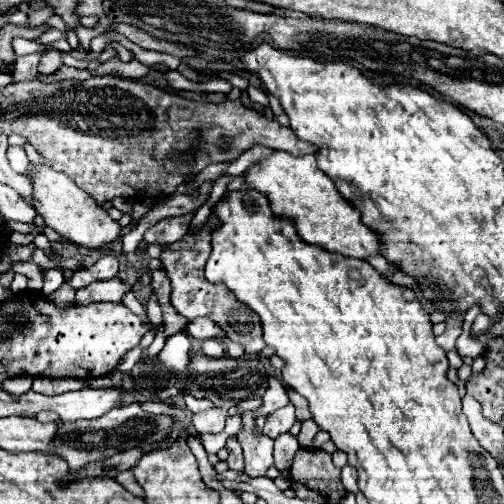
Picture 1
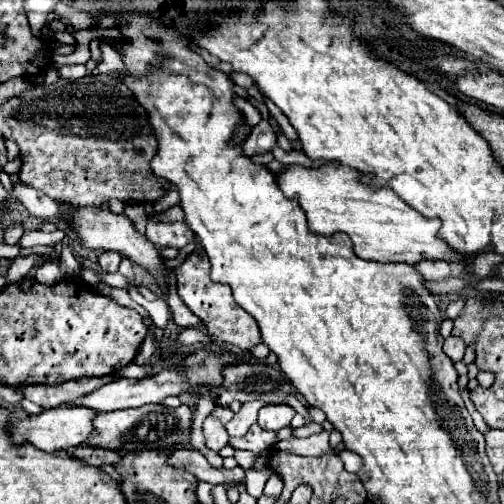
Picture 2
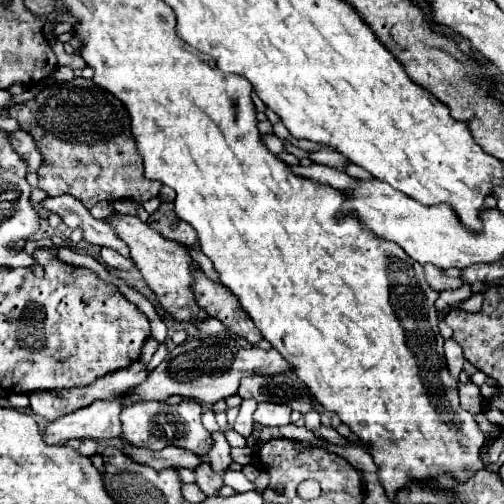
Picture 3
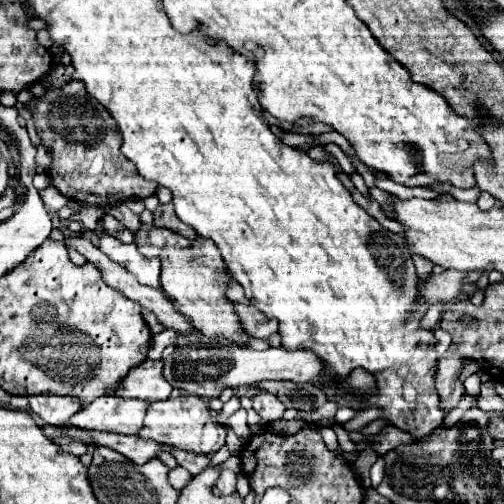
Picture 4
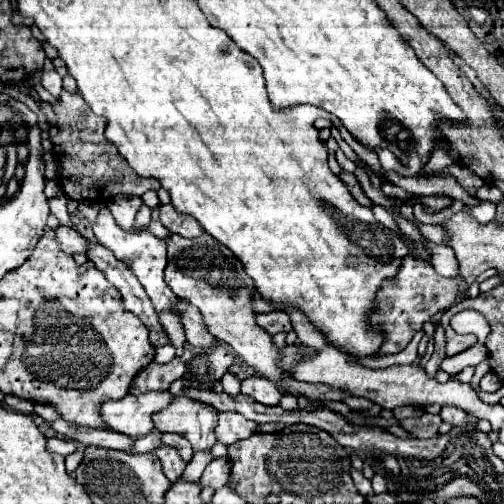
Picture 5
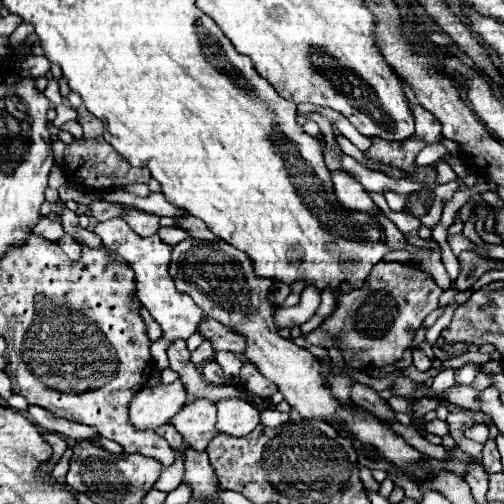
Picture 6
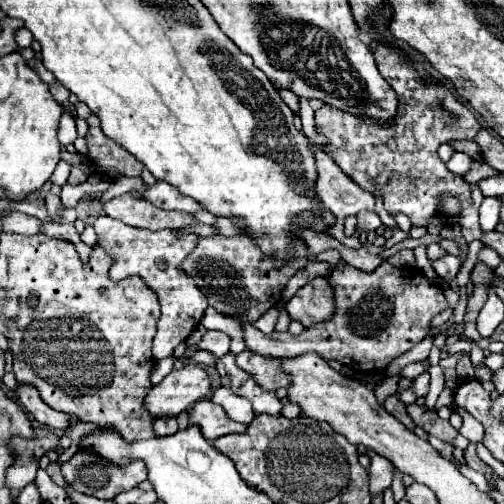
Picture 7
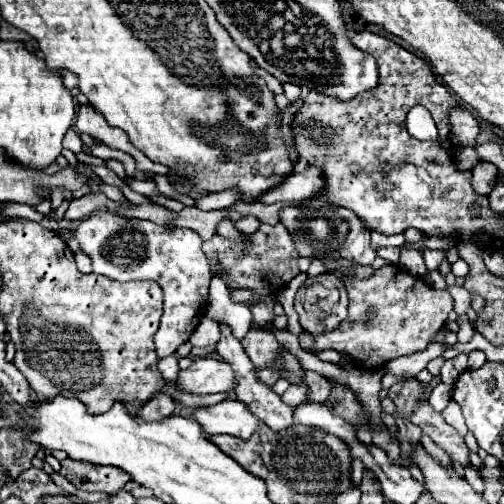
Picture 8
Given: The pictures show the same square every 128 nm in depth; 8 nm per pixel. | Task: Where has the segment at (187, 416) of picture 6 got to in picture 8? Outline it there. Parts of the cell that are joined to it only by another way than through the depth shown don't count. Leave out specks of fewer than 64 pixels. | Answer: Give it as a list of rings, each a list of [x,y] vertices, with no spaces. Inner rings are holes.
[[[222,400],[213,406],[198,408],[194,419],[208,436],[230,434],[242,440],[248,440],[262,426],[262,420],[240,400]]]

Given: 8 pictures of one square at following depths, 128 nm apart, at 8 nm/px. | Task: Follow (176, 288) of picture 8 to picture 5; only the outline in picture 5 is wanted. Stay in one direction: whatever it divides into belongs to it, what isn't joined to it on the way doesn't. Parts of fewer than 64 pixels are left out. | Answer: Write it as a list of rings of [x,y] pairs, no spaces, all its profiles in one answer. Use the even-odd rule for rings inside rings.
[[[102,208],[98,220],[92,224],[92,228],[94,228],[96,240],[98,240],[100,244],[104,244],[106,248],[110,248],[118,260],[122,260],[124,264],[128,264],[128,266],[132,268],[132,272],[136,274],[136,278],[138,278],[140,284],[144,286],[148,298],[152,300],[154,310],[156,310],[156,314],[158,314],[158,320],[160,320],[160,324],[164,326],[166,334],[170,336],[172,346],[174,346],[174,348],[184,346],[184,344],[186,344],[186,332],[184,332],[184,326],[182,326],[182,322],[180,322],[180,320],[182,320],[182,314],[180,314],[180,310],[178,310],[178,306],[180,306],[184,300],[178,298],[178,296],[168,288],[168,284],[164,282],[164,268],[166,268],[166,262],[168,262],[168,260],[166,260],[166,242],[160,240],[160,238],[156,238],[156,236],[150,234],[150,232],[122,230],[122,228],[116,224],[116,220],[114,220],[114,216],[110,214],[108,208]]]

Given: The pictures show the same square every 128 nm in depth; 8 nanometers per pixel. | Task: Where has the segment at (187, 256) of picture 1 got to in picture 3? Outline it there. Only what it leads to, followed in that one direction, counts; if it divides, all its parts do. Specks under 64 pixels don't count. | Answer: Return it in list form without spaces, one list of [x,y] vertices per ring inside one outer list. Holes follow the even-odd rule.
[[[202,272],[196,276],[196,300],[200,300],[202,308],[208,308],[212,318],[222,320],[234,334],[244,336],[250,344],[258,344],[262,340],[260,330],[252,324],[252,318],[244,312],[238,298],[222,284],[206,278]]]

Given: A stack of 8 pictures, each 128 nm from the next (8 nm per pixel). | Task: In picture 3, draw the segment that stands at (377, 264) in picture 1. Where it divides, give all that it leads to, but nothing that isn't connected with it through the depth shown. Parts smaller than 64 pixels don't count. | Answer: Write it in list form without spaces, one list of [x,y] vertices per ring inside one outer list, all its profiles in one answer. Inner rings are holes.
[[[426,264],[424,270],[426,270],[426,280],[428,280],[428,284],[430,284],[436,292],[456,290],[456,288],[462,286],[462,280],[460,280],[460,278],[448,278],[448,276],[444,276],[442,270],[436,268],[434,264]]]

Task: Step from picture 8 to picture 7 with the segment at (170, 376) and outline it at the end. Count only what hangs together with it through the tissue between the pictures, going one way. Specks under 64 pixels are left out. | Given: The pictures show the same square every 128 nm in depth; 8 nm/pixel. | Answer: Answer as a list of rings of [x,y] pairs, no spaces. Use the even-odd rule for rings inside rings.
[[[174,356],[158,360],[154,366],[154,372],[152,372],[152,384],[158,384],[164,376],[168,376],[172,372],[172,366],[174,366]]]

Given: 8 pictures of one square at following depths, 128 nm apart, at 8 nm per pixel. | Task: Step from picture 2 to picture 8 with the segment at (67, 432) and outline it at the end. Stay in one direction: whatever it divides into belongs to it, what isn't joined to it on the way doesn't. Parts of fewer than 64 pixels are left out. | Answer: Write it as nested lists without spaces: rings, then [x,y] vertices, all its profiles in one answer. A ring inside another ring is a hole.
[[[214,356],[196,358],[188,370],[180,372],[180,384],[176,386],[194,394],[232,392],[236,386],[236,374],[226,360]]]

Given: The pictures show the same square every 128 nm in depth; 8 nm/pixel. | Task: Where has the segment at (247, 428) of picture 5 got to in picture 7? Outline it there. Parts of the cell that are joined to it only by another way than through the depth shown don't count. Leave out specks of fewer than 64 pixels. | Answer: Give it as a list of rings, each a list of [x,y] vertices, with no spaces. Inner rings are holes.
[[[218,386],[218,388],[214,390],[214,394],[212,394],[212,402],[220,404],[232,420],[250,424],[252,418],[254,418],[252,404],[248,404],[248,400],[244,400],[242,396],[236,396],[234,392],[230,392],[230,390],[224,388],[224,386]]]

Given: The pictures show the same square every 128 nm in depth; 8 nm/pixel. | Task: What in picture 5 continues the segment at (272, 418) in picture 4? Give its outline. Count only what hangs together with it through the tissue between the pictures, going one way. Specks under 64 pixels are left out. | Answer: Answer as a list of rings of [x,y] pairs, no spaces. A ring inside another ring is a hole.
[[[248,376],[248,378],[242,380],[242,394],[250,396],[256,402],[266,404],[266,406],[278,404],[280,396],[282,396],[282,392],[278,390],[276,384],[272,384],[270,380],[258,378],[258,376]]]

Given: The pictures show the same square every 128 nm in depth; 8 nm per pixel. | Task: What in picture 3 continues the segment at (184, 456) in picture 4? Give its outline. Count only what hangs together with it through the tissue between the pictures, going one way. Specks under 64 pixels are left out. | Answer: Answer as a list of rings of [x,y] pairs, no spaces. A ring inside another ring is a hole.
[[[204,460],[198,468],[194,468],[194,476],[196,476],[196,484],[200,486],[200,490],[204,494],[210,494],[210,496],[216,496],[218,490],[224,486],[222,478],[216,476],[210,468],[210,464]]]

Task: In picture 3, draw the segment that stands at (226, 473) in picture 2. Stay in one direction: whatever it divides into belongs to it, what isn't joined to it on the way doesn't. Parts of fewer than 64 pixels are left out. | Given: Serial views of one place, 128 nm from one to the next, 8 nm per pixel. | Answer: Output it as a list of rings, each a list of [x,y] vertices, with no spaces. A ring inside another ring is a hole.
[[[124,446],[122,448],[134,462],[150,466],[150,468],[170,468],[170,466],[184,466],[194,470],[196,464],[200,464],[202,460],[198,460],[198,456],[192,456],[190,452],[184,452],[184,448],[176,448],[176,446],[168,446],[164,450],[150,450],[150,448],[138,448],[138,446]]]

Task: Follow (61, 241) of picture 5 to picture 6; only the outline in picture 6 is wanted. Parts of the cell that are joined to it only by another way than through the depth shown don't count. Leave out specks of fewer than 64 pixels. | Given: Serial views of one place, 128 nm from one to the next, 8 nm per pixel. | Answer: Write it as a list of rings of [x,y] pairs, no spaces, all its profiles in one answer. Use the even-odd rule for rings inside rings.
[[[40,216],[40,220],[36,222],[36,226],[30,230],[30,234],[48,238],[48,240],[52,240],[52,242],[58,242],[58,240],[62,238],[62,234],[64,234],[64,228],[62,228],[62,224],[52,222],[52,220],[46,218],[46,216]]]

